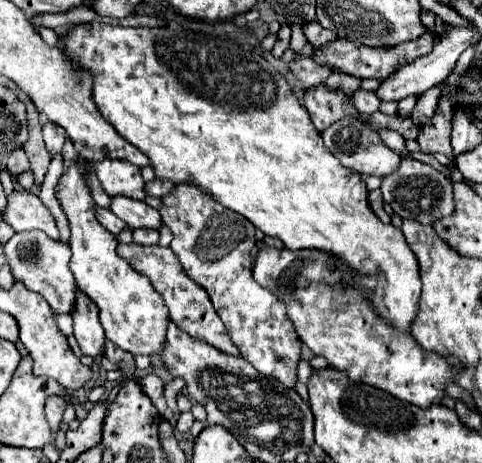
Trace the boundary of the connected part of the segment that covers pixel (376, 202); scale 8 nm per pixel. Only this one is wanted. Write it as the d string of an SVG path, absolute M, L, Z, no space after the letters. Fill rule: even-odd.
M373 190L373 192L369 192L369 206L373 208L373 212L381 218L381 222L385 222L385 224L389 224L391 222L391 218L389 218L389 214L383 210L383 198L381 198L381 190Z

